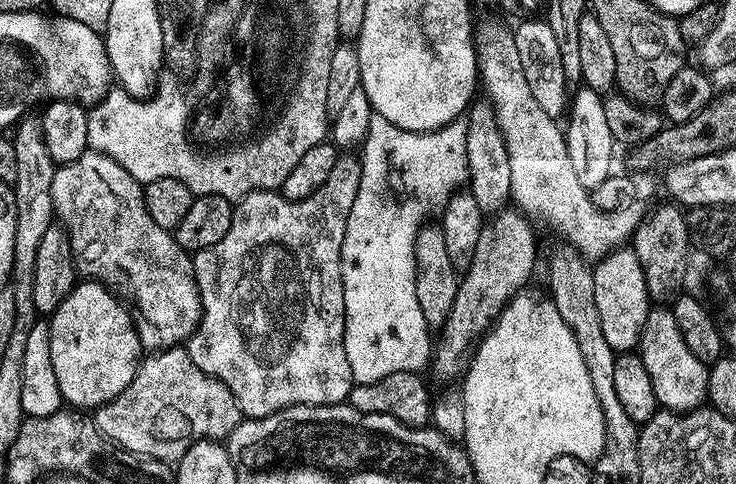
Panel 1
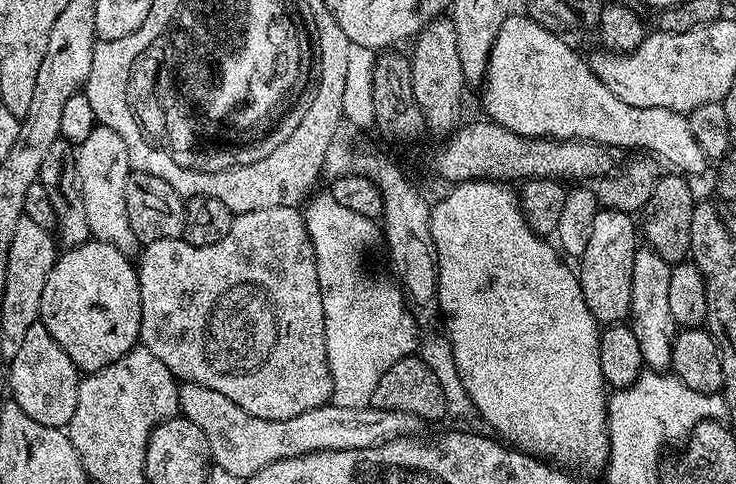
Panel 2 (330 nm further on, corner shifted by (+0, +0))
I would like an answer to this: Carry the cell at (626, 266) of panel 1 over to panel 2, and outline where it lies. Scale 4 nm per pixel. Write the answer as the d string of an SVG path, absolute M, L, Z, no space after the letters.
M605 208L597 211L586 250L578 257L580 289L597 325L627 321L630 316L630 282L634 279L634 254L638 247L638 224L627 212Z

